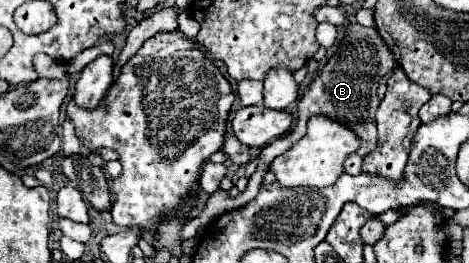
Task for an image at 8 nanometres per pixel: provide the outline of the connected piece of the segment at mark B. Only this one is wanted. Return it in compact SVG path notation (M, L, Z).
M350 23L350 27L346 29L346 35L340 43L340 51L334 53L334 57L330 57L330 61L326 63L326 67L322 71L318 71L310 85L306 87L300 103L298 103L298 121L296 125L292 127L292 131L276 141L272 141L272 145L268 145L266 149L262 149L260 153L260 163L258 163L258 169L256 173L248 179L248 189L244 193L240 193L238 197L234 199L224 199L224 191L222 189L216 189L204 211L192 219L188 225L184 225L184 239L190 239L194 237L194 233L200 229L200 227L206 227L210 225L212 221L216 221L224 211L230 211L230 209L238 209L246 203L250 203L258 191L260 191L260 183L262 183L262 177L264 173L268 171L270 163L274 161L274 157L278 157L278 153L284 153L284 147L288 143L296 143L304 133L306 133L306 123L312 115L320 113L320 115L326 115L330 119L336 119L340 125L352 129L358 139L360 139L360 149L358 153L364 157L368 155L374 147L376 147L376 109L378 109L378 85L380 85L380 79L390 71L398 67L396 59L392 57L392 51L390 47L380 39L380 33L376 31L376 27L362 27L360 23Z

